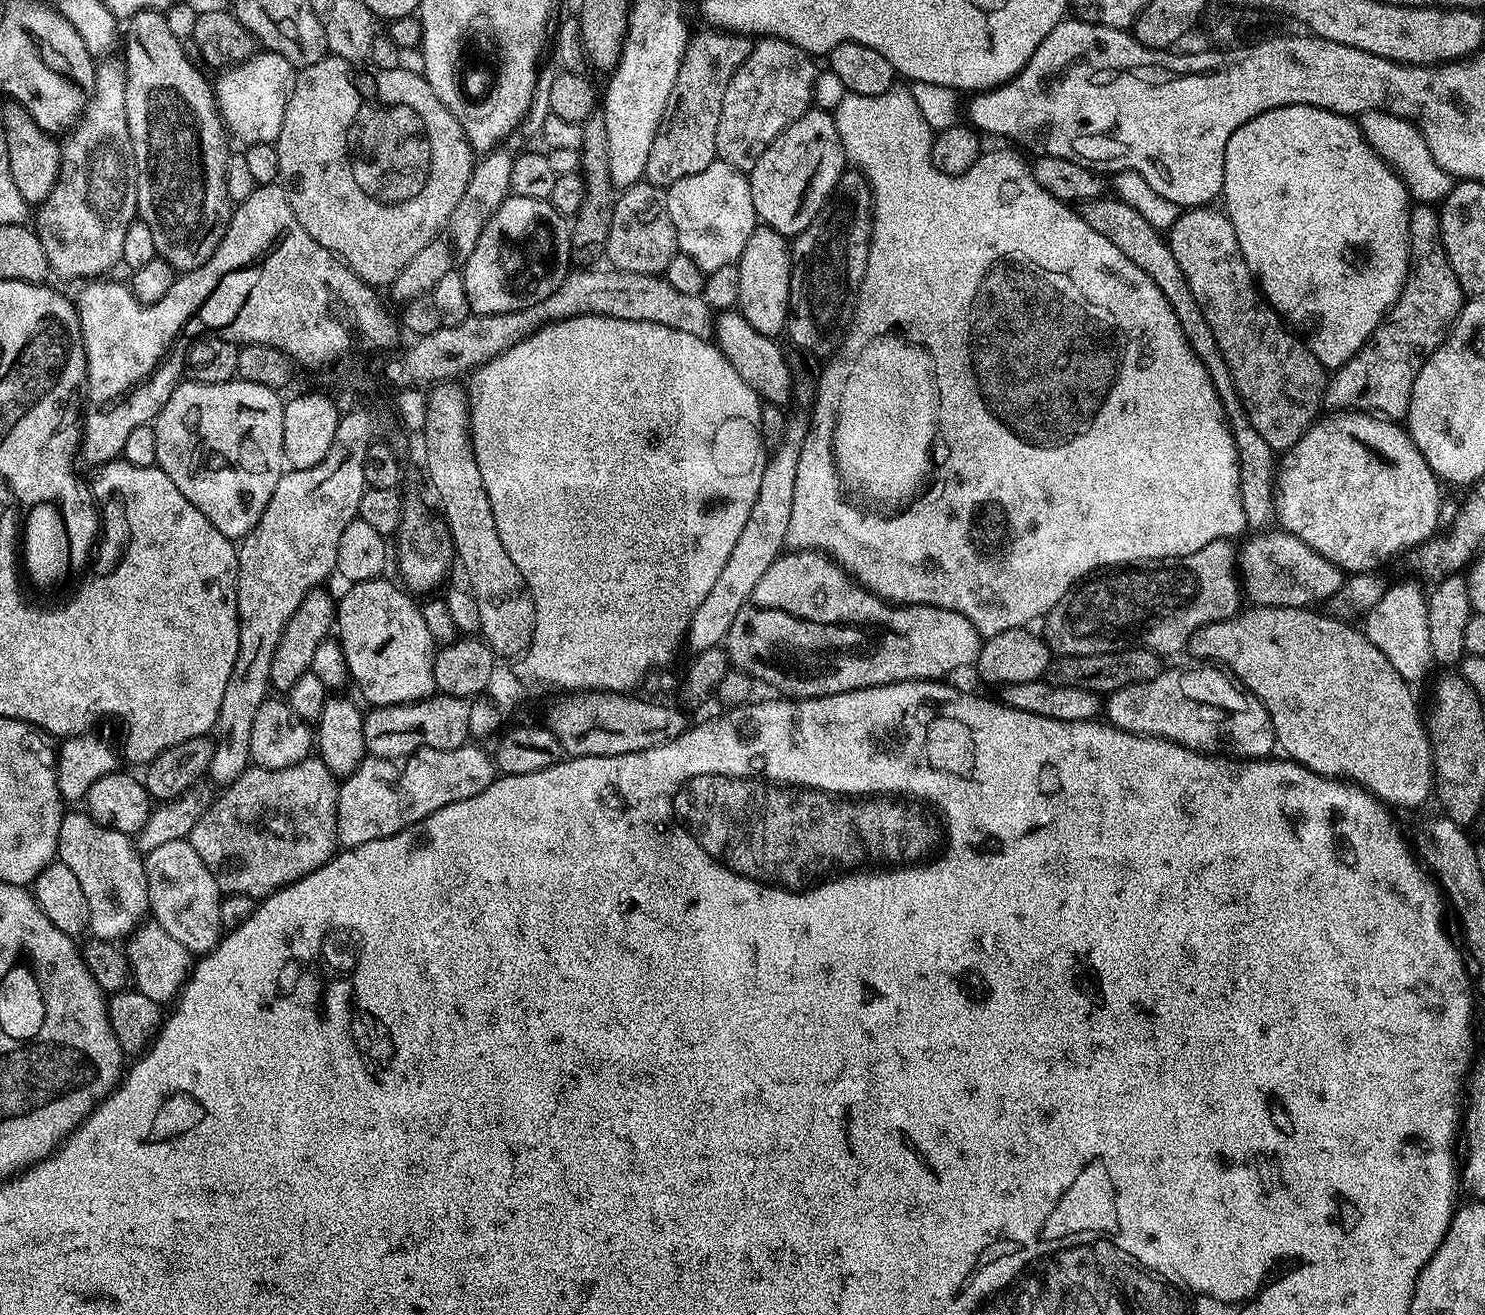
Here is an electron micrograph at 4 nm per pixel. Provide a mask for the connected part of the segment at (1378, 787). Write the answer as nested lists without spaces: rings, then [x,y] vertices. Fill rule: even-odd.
[[[1252,606],[1239,614],[1228,617],[1227,620],[1219,620],[1213,624],[1202,626],[1188,640],[1187,655],[1197,656],[1200,662],[1215,662],[1223,666],[1245,689],[1252,692],[1265,704],[1269,712],[1270,722],[1273,723],[1274,734],[1279,751],[1289,760],[1296,761],[1303,768],[1310,769],[1314,774],[1329,778],[1343,778],[1375,796],[1381,804],[1396,808],[1420,808],[1434,792],[1434,769],[1432,767],[1432,742],[1428,739],[1428,729],[1425,717],[1420,716],[1420,710],[1416,706],[1416,700],[1412,697],[1413,690],[1410,684],[1404,680],[1401,674],[1394,670],[1388,658],[1378,647],[1370,642],[1363,631],[1358,627],[1351,628],[1351,623],[1337,618],[1323,611],[1312,612],[1311,607],[1306,608],[1266,608]]]

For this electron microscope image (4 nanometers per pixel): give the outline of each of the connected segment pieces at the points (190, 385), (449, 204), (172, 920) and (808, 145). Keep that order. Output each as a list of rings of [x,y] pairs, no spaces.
[[[188,378],[177,384],[176,389],[170,394],[170,398],[162,406],[162,410],[156,415],[154,421],[156,437],[158,438],[156,464],[170,478],[170,482],[174,482],[174,486],[178,486],[178,490],[182,490],[182,494],[186,494],[186,498],[190,498],[190,502],[198,510],[202,510],[202,514],[206,514],[206,518],[210,518],[210,522],[214,522],[214,526],[233,542],[239,541],[247,536],[250,530],[254,530],[254,526],[262,518],[262,510],[266,510],[266,506],[274,494],[274,486],[278,486],[280,477],[286,471],[284,443],[282,442],[282,414],[284,413],[285,401],[280,400],[280,396],[281,393],[277,389],[258,386],[258,382],[246,382],[239,378],[217,384],[199,384],[197,380]]]
[[[331,54],[297,71],[294,90],[282,124],[282,134],[278,134],[275,145],[278,150],[279,183],[290,202],[290,210],[294,210],[294,218],[298,218],[302,230],[306,230],[306,234],[310,234],[314,242],[318,242],[323,248],[330,250],[333,256],[342,260],[347,271],[354,273],[362,282],[371,284],[377,290],[383,289],[383,284],[384,287],[390,286],[394,278],[398,278],[398,274],[406,270],[406,262],[410,262],[410,258],[414,258],[414,254],[419,254],[425,246],[430,246],[430,242],[442,230],[442,226],[446,226],[450,214],[454,214],[454,206],[462,202],[462,194],[474,175],[472,143],[466,138],[458,118],[454,118],[454,114],[441,102],[438,94],[430,90],[423,76],[410,74],[400,67],[394,70],[382,70],[361,66],[359,63]]]
[[[187,839],[166,842],[162,846],[154,846],[144,856],[144,869],[146,870],[146,886],[148,887],[148,906],[150,916],[155,923],[170,934],[177,942],[186,946],[189,954],[203,954],[212,951],[220,942],[222,929],[220,926],[220,902],[222,893],[218,882],[214,882],[214,874],[206,870],[206,862],[198,858],[198,850],[189,844]]]
[[[809,107],[802,118],[783,128],[778,138],[774,138],[772,145],[764,151],[762,158],[758,158],[752,171],[747,173],[757,221],[786,238],[795,238],[824,209],[823,195],[804,195],[807,192],[831,193],[845,171],[844,143],[838,138],[835,115],[822,108]]]

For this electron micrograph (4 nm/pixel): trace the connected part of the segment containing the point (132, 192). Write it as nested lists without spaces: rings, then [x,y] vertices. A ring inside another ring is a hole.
[[[108,62],[96,64],[96,86],[90,93],[88,106],[78,127],[67,137],[68,141],[63,141],[60,149],[60,178],[52,193],[34,212],[34,231],[42,242],[42,250],[46,250],[49,269],[64,280],[88,282],[111,273],[108,271],[124,259],[122,245],[126,242],[126,230],[130,230],[137,219],[136,159],[126,122],[126,72],[119,63],[104,63]]]

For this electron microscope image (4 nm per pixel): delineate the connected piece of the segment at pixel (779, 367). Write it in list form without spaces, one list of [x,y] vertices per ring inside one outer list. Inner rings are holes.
[[[724,310],[714,320],[714,343],[734,366],[736,374],[750,386],[766,404],[784,404],[792,396],[792,368],[782,356],[777,341],[766,334],[758,334],[739,311]]]

